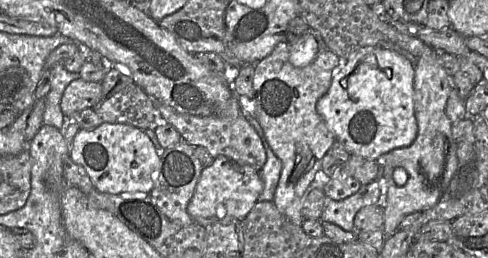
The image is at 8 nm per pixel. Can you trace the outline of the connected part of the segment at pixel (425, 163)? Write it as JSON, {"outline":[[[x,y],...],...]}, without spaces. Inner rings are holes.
{"outline":[[[434,50],[432,54],[423,54],[418,57],[415,64],[414,109],[418,132],[414,142],[408,147],[393,149],[376,160],[378,165],[383,167],[383,178],[387,183],[384,224],[382,227],[386,238],[399,230],[399,225],[406,215],[434,207],[441,196],[441,177],[446,170],[447,157],[453,137],[452,122],[446,115],[446,103],[452,88],[452,78],[439,63],[439,53],[446,52]],[[397,167],[402,167],[408,174],[408,179],[403,186],[398,186],[393,179],[393,171]]]}

